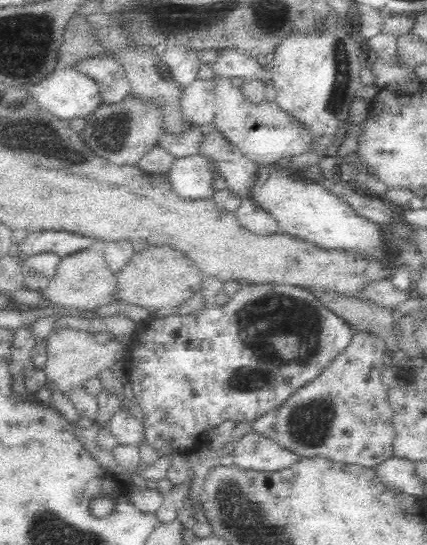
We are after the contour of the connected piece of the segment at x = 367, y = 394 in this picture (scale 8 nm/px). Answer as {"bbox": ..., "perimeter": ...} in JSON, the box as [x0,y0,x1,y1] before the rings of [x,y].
{"bbox":[250,333,395,468],"perimeter":[[[358,333],[354,335],[351,344],[349,344],[349,346],[345,348],[345,350],[337,356],[335,360],[333,360],[332,364],[329,364],[329,367],[320,376],[317,376],[316,380],[313,380],[313,382],[307,384],[304,388],[297,390],[297,392],[295,392],[288,400],[285,400],[285,403],[281,404],[278,408],[275,408],[252,421],[250,423],[251,433],[253,435],[267,438],[279,445],[280,448],[293,452],[293,454],[299,453],[302,457],[309,459],[313,457],[325,457],[339,463],[349,465],[353,464],[365,468],[374,468],[384,460],[393,457],[392,445],[395,432],[390,423],[391,411],[389,411],[389,408],[385,405],[386,388],[383,386],[380,379],[381,372],[384,369],[383,353],[386,349],[387,346],[385,339],[379,335],[373,333]]]}

